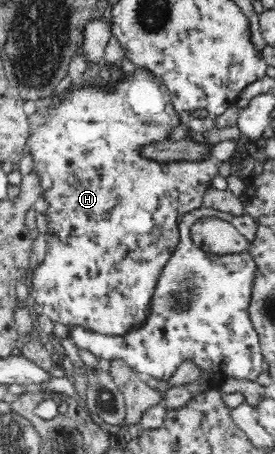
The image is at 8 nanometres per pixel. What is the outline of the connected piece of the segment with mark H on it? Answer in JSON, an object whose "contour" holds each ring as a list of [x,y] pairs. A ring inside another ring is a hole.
{"contour":[[[136,68],[135,71],[131,75],[124,74],[124,77],[118,79],[114,85],[110,87],[99,87],[95,84],[87,84],[83,83],[79,87],[71,88],[67,90],[64,88],[62,92],[53,93],[48,99],[44,99],[41,101],[37,101],[37,109],[34,113],[28,115],[27,122],[29,122],[29,137],[27,137],[27,141],[25,141],[25,147],[27,149],[27,153],[31,154],[31,160],[25,164],[25,172],[33,173],[33,175],[37,174],[39,176],[39,193],[41,197],[43,197],[48,203],[48,209],[44,213],[46,217],[46,221],[48,224],[49,229],[47,229],[47,244],[46,244],[46,253],[45,253],[45,260],[41,265],[35,268],[34,271],[31,272],[30,278],[28,279],[27,283],[29,286],[29,306],[31,309],[36,311],[39,316],[47,316],[49,319],[53,320],[57,323],[62,323],[67,329],[74,328],[75,326],[79,326],[81,328],[87,328],[91,330],[91,332],[103,334],[104,336],[120,336],[132,331],[137,331],[141,329],[141,326],[146,324],[147,318],[151,313],[152,308],[152,300],[155,297],[155,289],[157,289],[157,283],[159,283],[159,277],[161,277],[161,273],[163,273],[163,268],[171,259],[171,255],[175,253],[175,249],[177,249],[177,245],[180,243],[180,230],[179,230],[179,222],[180,219],[184,214],[188,212],[195,211],[197,209],[202,208],[203,206],[203,196],[205,192],[211,187],[211,179],[217,176],[217,162],[215,160],[207,160],[201,162],[195,161],[153,161],[152,159],[147,159],[142,154],[142,149],[149,144],[156,144],[157,142],[162,142],[171,138],[171,131],[175,129],[178,125],[181,125],[182,119],[180,115],[177,113],[177,110],[174,108],[173,103],[171,103],[171,96],[166,89],[165,85],[155,77],[150,71],[146,69],[138,69]]]}

